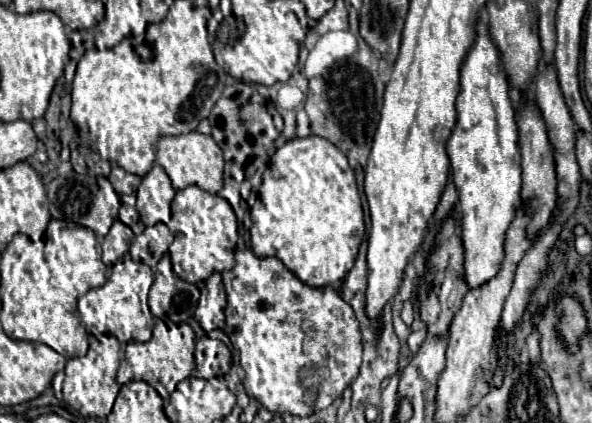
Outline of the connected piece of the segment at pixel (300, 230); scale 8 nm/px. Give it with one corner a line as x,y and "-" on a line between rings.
316,135
284,143
270,159
270,167
264,171
260,201
263,207
251,207
253,224
250,228
251,248
260,259
268,255
278,257
286,269
310,287
338,285
344,281
346,273
354,267
354,259
364,237
364,213
354,171
340,149

